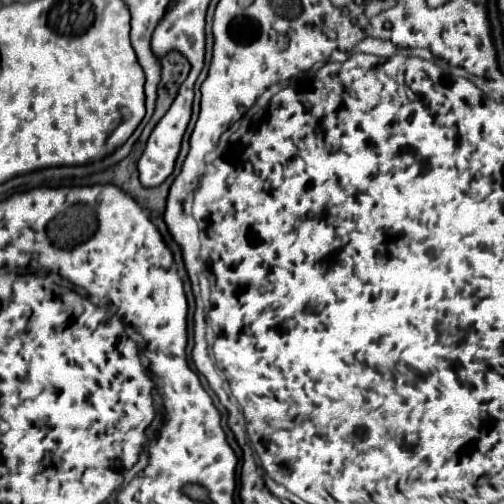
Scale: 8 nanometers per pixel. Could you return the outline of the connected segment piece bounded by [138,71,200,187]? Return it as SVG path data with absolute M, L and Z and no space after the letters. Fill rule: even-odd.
M194 71L194 77L192 81L186 81L182 83L180 91L178 91L178 97L174 99L172 107L168 109L168 113L160 119L160 123L154 127L152 135L148 137L146 141L146 147L144 147L144 153L138 161L138 171L140 171L140 183L144 187L158 187L162 185L168 175L174 171L174 163L176 163L176 157L180 153L180 145L182 145L182 137L186 133L186 127L190 123L190 117L192 117L192 97L194 97L194 83L196 83L196 75L200 71Z

